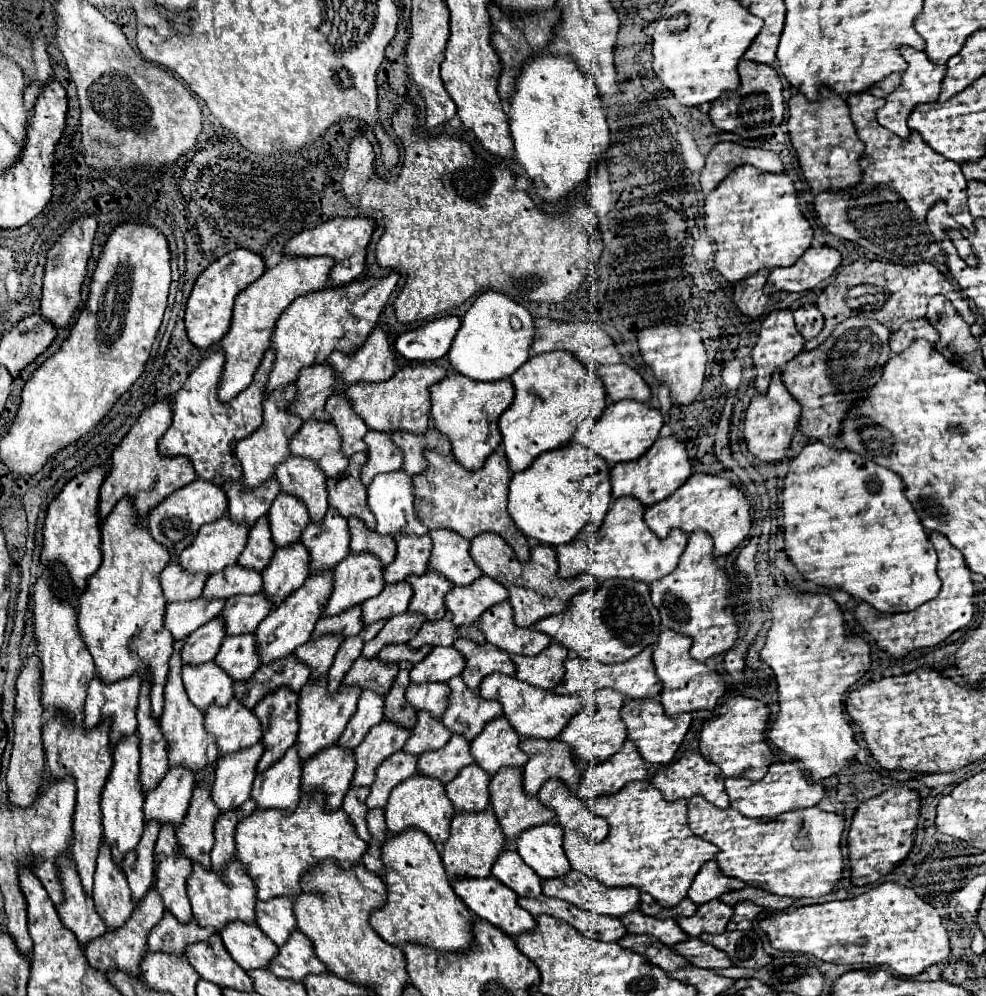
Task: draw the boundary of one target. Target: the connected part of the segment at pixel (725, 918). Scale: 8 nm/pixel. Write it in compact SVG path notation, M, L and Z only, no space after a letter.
M711 900L707 904L701 904L697 912L689 918L681 916L677 922L681 922L681 928L689 936L699 936L701 932L721 934L727 928L727 922L731 920L733 908L721 900Z

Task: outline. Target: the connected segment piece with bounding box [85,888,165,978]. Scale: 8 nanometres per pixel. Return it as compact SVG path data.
M151 888L151 894L147 894L147 898L143 898L143 902L139 902L139 906L133 910L133 914L127 920L127 926L123 926L123 930L105 932L101 938L97 938L95 942L89 942L85 946L85 956L87 956L89 964L101 972L121 970L121 972L131 974L133 978L139 978L141 976L139 966L141 966L143 956L147 954L147 936L161 922L163 912L165 912L163 902L159 902L159 894L155 894L155 890Z

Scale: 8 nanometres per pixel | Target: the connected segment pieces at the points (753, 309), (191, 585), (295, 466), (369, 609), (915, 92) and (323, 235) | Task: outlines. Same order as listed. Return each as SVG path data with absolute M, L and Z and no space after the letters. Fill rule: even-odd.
M759 270L747 278L743 278L741 282L735 282L735 294L733 300L737 304L737 308L749 316L749 318L759 318L763 314L767 314L767 310L771 308L771 298L763 294L763 286L767 282L767 274L769 270Z
M169 564L161 574L159 582L167 602L189 602L201 596L205 586L203 574L187 574L179 564Z
M291 458L275 470L275 478L279 482L279 488L283 494L291 494L299 498L313 524L321 524L329 502L327 502L327 490L325 490L325 478L319 474L317 466L311 466L311 462L303 462L303 458Z
M397 582L395 586L385 586L383 592L367 602L363 602L363 626L369 626L377 620L389 620L407 610L411 600L411 586Z
M901 46L899 48L901 56L907 60L907 70L903 72L901 76L901 84L885 98L887 104L877 110L877 122L895 132L899 138L907 138L909 134L909 128L907 128L907 114L921 102L935 102L937 96L939 96L939 90L941 90L941 82L945 78L945 72L947 68L945 66L939 66L939 64L933 64L925 52L919 52L919 50L913 50L913 48L907 48L907 46Z
M333 218L331 222L325 222L323 226L305 230L303 234L297 234L295 238L291 238L291 242L287 242L287 246L283 248L283 254L291 256L291 258L331 256L335 260L335 264L329 272L329 282L333 288L345 286L363 274L365 250L371 240L373 228L375 228L375 222L371 218Z

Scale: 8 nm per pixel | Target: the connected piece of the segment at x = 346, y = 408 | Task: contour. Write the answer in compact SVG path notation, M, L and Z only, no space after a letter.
M327 398L325 412L331 416L331 422L337 426L337 432L341 436L341 452L345 458L353 456L355 452L365 452L367 446L363 442L363 436L367 434L367 424L351 410L351 404L347 398Z

